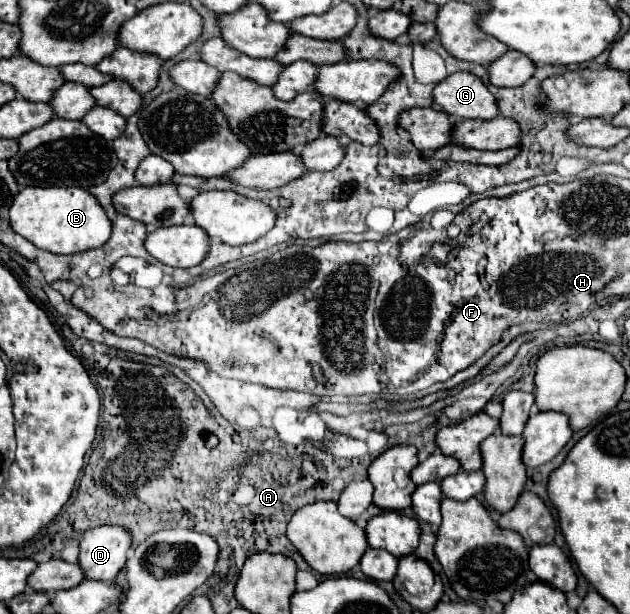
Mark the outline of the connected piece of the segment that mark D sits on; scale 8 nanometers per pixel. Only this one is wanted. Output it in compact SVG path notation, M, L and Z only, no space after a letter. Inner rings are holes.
M98 526L86 530L80 542L78 564L86 580L112 582L126 562L126 552L132 540L126 528Z

